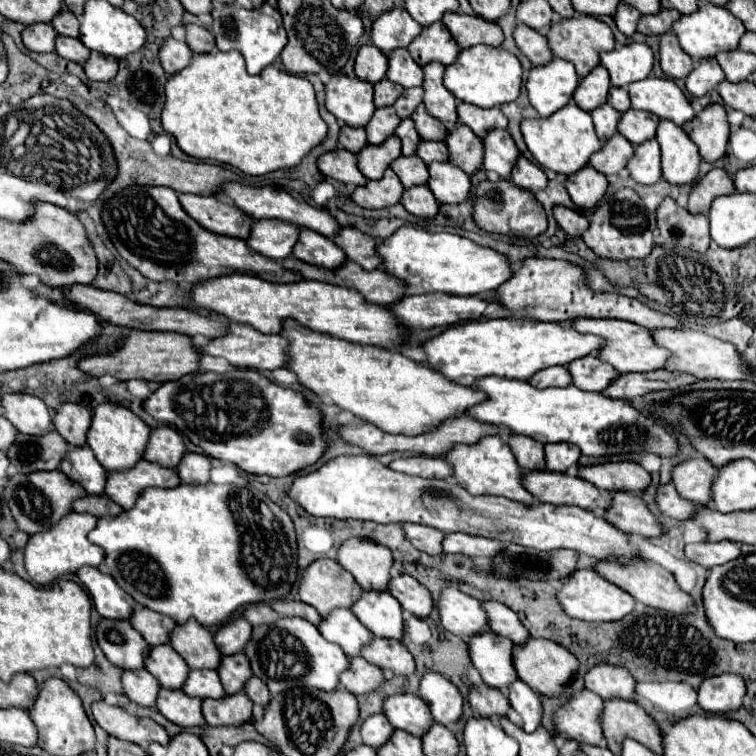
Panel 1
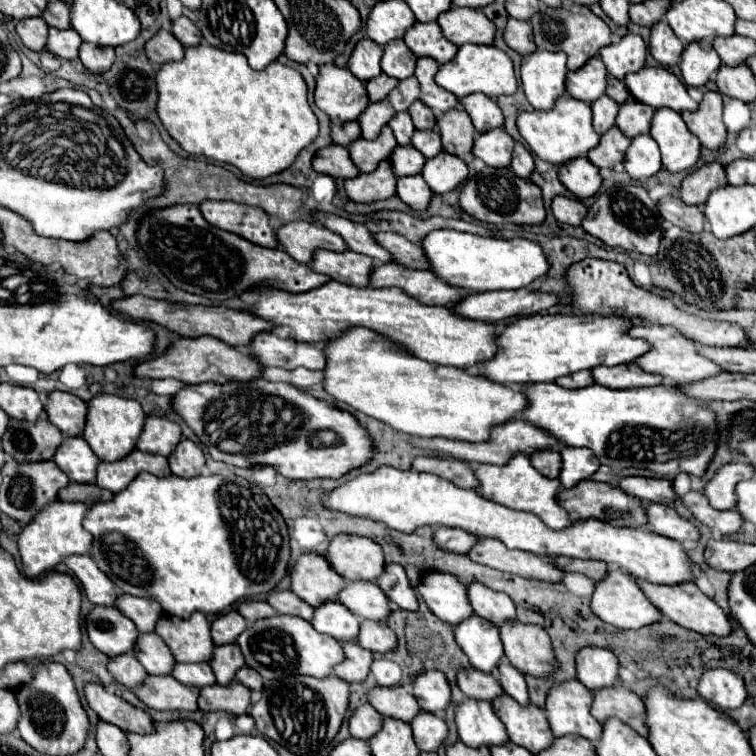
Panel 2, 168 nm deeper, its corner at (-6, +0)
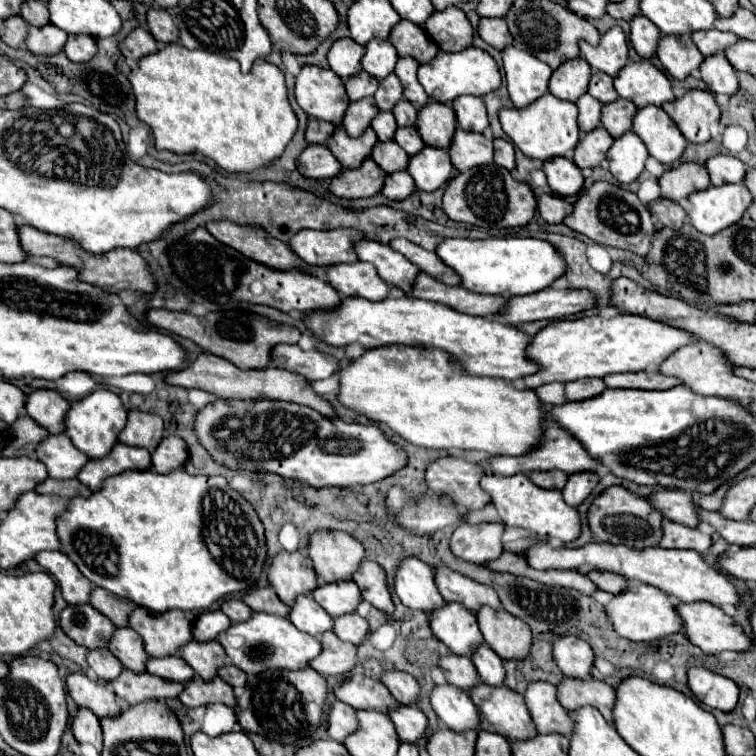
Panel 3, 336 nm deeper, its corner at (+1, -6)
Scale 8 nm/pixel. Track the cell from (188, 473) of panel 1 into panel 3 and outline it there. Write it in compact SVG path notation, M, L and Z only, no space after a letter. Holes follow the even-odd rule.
M166 436L152 452L152 468L160 474L184 468L188 460L186 442L178 436Z

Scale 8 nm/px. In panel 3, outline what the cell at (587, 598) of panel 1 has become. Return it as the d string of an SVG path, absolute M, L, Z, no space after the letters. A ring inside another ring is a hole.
M634 582L626 592L614 596L614 600L606 606L606 612L614 624L614 630L622 638L628 638L632 642L644 642L644 640L656 640L684 630L684 620L676 610L678 604L680 600L676 596L666 594L642 582Z

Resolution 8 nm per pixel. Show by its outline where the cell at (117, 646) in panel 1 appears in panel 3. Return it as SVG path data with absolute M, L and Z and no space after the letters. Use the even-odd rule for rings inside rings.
M90 604L66 606L60 612L58 624L68 638L72 638L76 644L84 648L106 646L106 642L114 632L112 628L116 628L106 616L102 616Z

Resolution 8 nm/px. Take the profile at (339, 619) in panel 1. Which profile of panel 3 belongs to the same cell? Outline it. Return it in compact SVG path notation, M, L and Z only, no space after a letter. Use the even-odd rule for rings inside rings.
M300 594L294 604L290 606L290 614L288 620L302 632L308 632L312 636L320 636L322 632L332 630L332 616L328 612L324 612L324 608L320 608L312 596L304 596Z

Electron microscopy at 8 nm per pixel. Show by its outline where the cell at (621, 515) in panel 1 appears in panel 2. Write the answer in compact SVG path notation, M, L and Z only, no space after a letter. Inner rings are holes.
M647 502L643 506L647 506L647 526L643 526L643 528L651 530L655 534L673 538L677 542L699 538L697 528L691 522L683 520L671 506L655 504L655 502Z

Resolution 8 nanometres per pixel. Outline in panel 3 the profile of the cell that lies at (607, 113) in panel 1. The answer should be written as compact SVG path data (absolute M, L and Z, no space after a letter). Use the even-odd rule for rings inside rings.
M584 94L580 96L580 100L576 100L578 106L578 128L580 132L590 132L600 124L600 110L602 104L600 100Z

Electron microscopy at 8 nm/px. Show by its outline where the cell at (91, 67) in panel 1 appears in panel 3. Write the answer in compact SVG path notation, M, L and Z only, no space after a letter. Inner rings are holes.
M68 36L64 52L72 62L86 62L96 54L96 40L90 36Z

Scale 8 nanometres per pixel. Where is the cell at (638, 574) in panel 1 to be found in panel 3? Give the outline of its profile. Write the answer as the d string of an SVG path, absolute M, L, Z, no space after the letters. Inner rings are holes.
M708 602L680 604L680 616L684 618L684 632L692 644L704 654L714 656L724 650L746 652L752 648L752 640L732 616L724 614L718 606Z

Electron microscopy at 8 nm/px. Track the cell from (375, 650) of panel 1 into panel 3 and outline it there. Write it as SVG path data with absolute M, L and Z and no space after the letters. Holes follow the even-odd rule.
M358 614L338 616L338 618L334 618L334 634L344 642L360 644L364 640L364 636L368 634L368 622L364 618L360 618Z

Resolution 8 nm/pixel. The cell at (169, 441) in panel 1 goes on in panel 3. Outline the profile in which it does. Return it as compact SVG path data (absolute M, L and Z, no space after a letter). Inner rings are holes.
M128 410L128 422L124 430L118 434L118 440L128 446L140 446L146 450L154 450L164 434L164 422L158 414Z

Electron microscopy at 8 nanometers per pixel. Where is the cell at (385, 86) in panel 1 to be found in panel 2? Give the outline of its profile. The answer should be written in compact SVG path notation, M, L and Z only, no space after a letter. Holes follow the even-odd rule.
M381 74L379 78L371 78L365 86L367 86L367 92L369 92L369 98L371 102L381 102L387 98L387 94L399 84L397 78L391 78L387 74Z

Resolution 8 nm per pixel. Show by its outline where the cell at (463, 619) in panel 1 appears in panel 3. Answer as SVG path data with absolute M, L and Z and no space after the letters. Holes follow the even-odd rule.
M414 556L400 560L394 574L394 592L404 606L428 614L444 604L444 598L436 588L432 568Z

